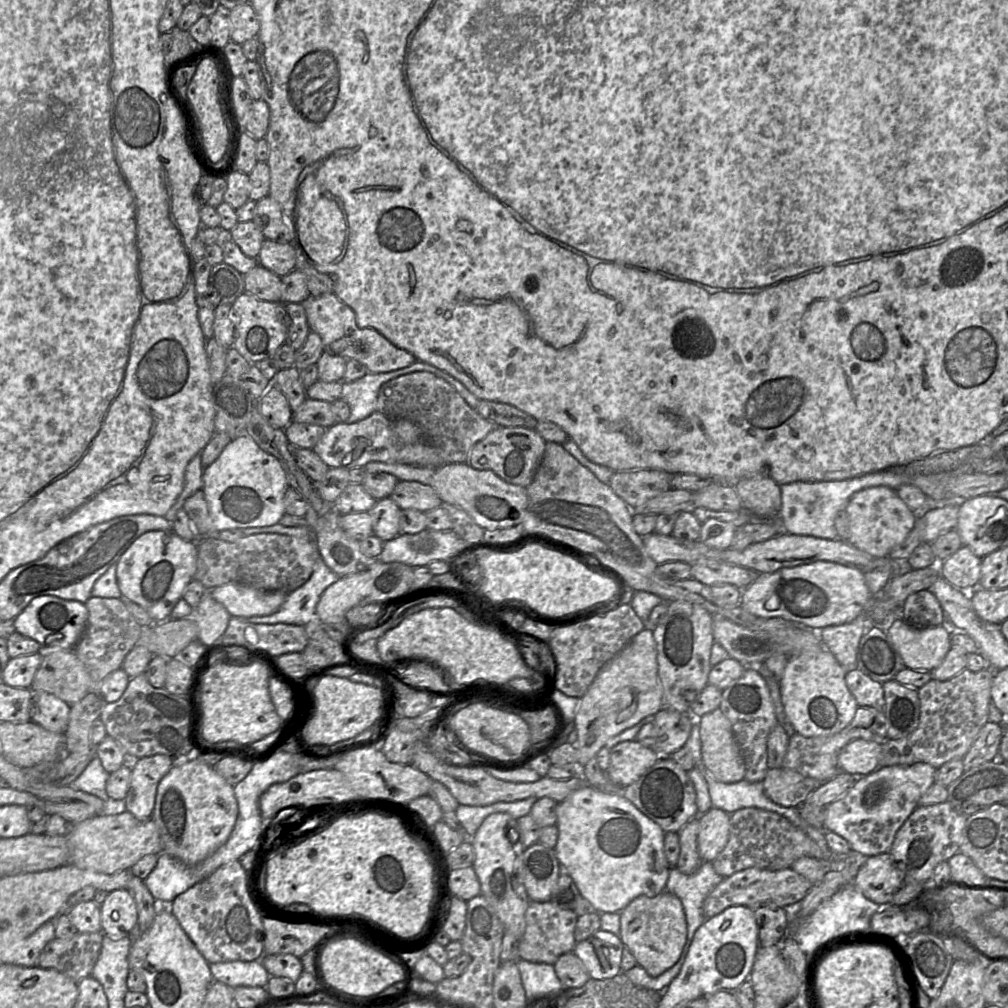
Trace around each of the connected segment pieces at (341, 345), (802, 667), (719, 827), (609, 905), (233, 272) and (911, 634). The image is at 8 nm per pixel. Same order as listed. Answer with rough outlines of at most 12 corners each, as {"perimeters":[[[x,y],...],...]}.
{"perimeters":[[[333,292],[303,303],[324,350],[370,373],[405,368],[414,355],[373,328]],[[829,650],[788,657],[778,682],[804,737],[847,727],[859,707]],[[698,815],[698,853],[712,862],[728,842],[730,815]],[[623,794],[558,802],[554,852],[597,913],[666,891],[665,832]],[[224,262],[211,267],[203,296],[215,307],[244,292],[243,274]],[[947,625],[882,626],[906,668],[930,672],[951,647]]]}

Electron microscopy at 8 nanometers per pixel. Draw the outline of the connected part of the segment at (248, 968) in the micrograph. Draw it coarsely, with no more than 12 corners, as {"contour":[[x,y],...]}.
{"contour":[[261,960],[211,963],[214,981],[230,988],[266,988]]}

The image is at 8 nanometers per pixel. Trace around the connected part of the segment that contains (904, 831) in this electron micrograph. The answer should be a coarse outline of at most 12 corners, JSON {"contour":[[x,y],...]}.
{"contour":[[948,801],[917,806],[890,854],[927,887],[959,852],[967,816]]}

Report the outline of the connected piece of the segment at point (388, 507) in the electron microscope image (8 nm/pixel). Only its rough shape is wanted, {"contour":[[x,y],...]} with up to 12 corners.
{"contour":[[390,497],[368,511],[383,542],[400,534],[399,506]]}

